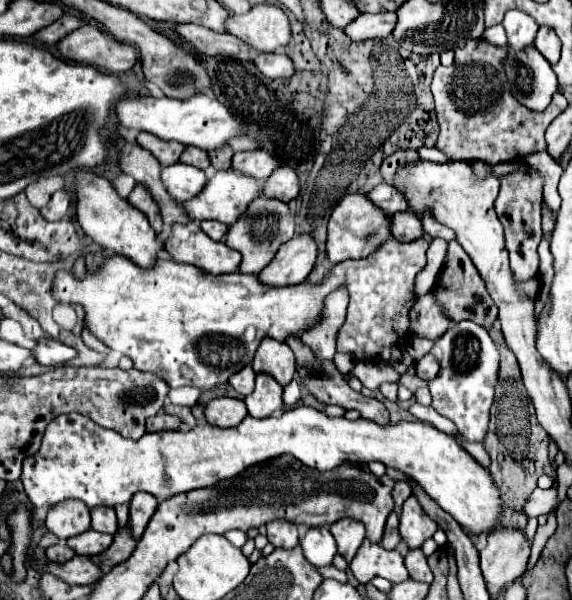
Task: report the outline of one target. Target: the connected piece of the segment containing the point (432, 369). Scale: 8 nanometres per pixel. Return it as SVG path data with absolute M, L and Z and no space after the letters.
M426 354L424 358L420 358L420 360L416 362L416 374L418 374L422 380L432 380L434 376L438 376L438 372L440 372L440 366L438 366L438 362L434 360L432 354Z

